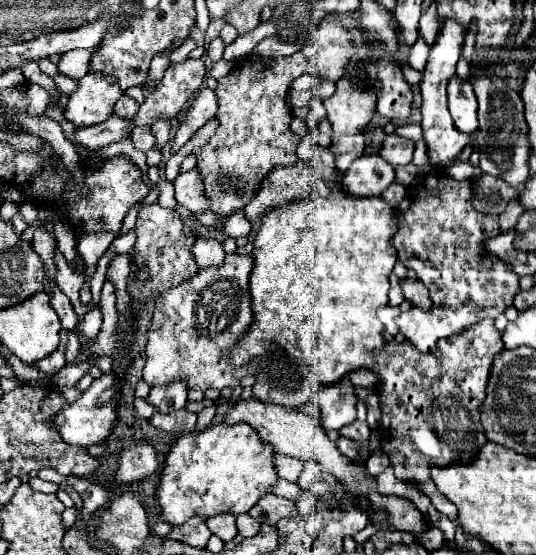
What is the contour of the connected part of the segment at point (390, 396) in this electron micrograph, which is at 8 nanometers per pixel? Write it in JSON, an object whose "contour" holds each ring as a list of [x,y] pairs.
{"contour":[[[492,320],[478,322],[464,330],[458,336],[452,336],[452,340],[442,340],[438,344],[438,350],[434,354],[424,354],[410,342],[388,342],[386,350],[378,354],[378,360],[374,364],[374,372],[378,374],[378,398],[380,398],[380,408],[382,408],[382,450],[390,456],[392,468],[400,480],[412,480],[414,472],[418,470],[418,462],[424,464],[424,470],[428,472],[428,480],[416,480],[420,490],[432,500],[438,512],[448,516],[450,520],[458,520],[458,508],[454,502],[438,494],[436,498],[436,486],[434,484],[420,484],[420,482],[430,482],[430,468],[432,466],[450,466],[454,462],[460,464],[470,464],[474,456],[480,452],[480,448],[488,442],[484,428],[480,424],[480,404],[486,398],[486,382],[490,374],[490,366],[494,356],[504,348],[500,332],[494,328]]]}

